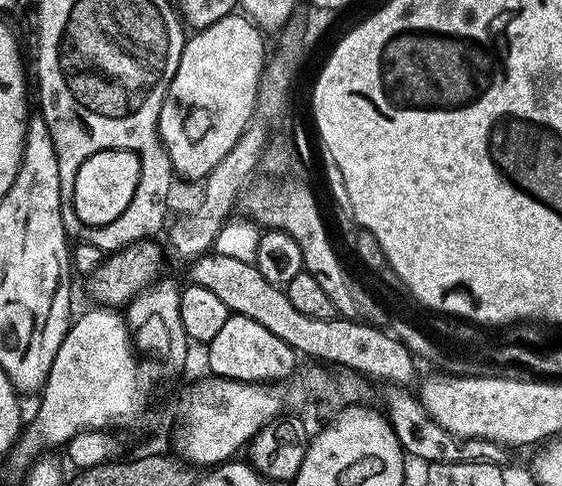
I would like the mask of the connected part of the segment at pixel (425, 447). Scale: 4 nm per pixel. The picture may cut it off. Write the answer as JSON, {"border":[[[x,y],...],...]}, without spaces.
{"border":[[[388,385],[383,388],[380,399],[389,425],[394,429],[405,456],[421,459],[424,465],[430,463],[494,463],[504,465],[510,455],[509,448],[485,439],[458,439],[442,425],[435,423],[418,402],[417,396],[405,386]]]}

